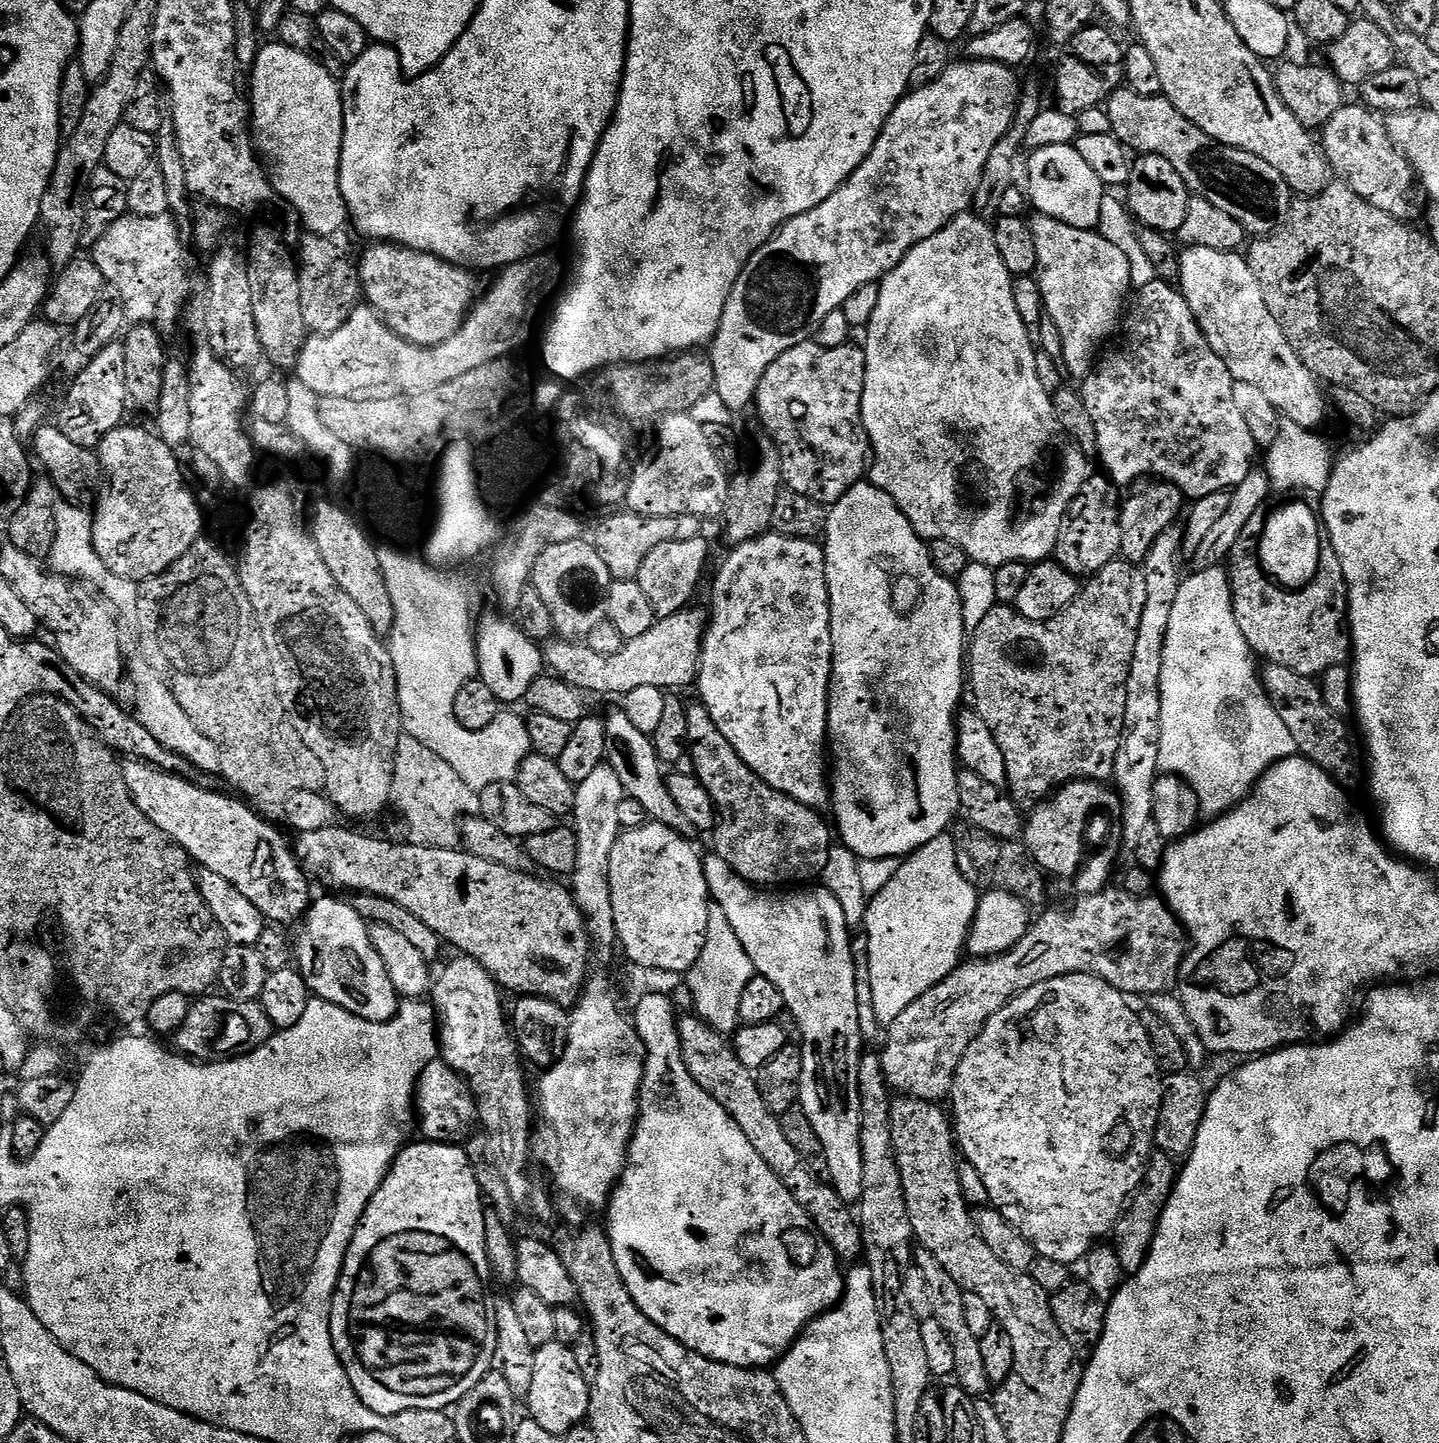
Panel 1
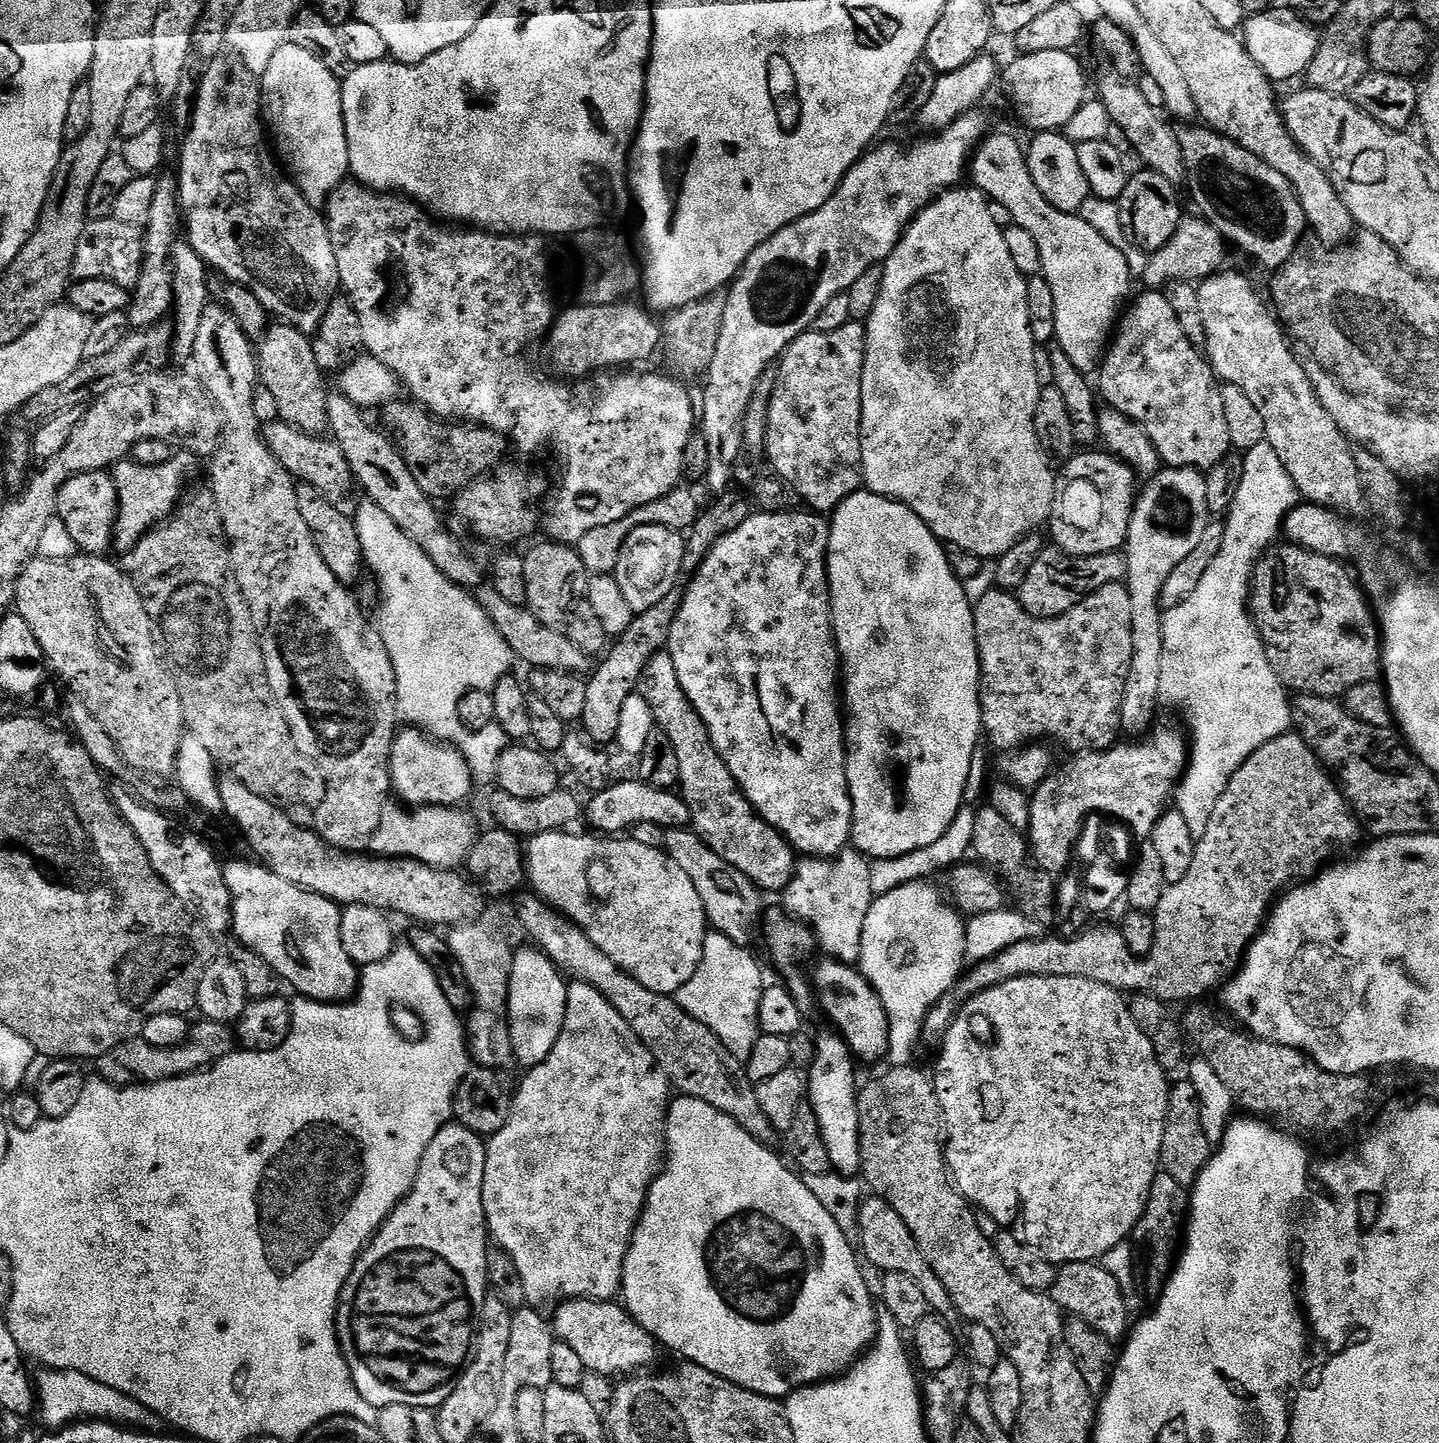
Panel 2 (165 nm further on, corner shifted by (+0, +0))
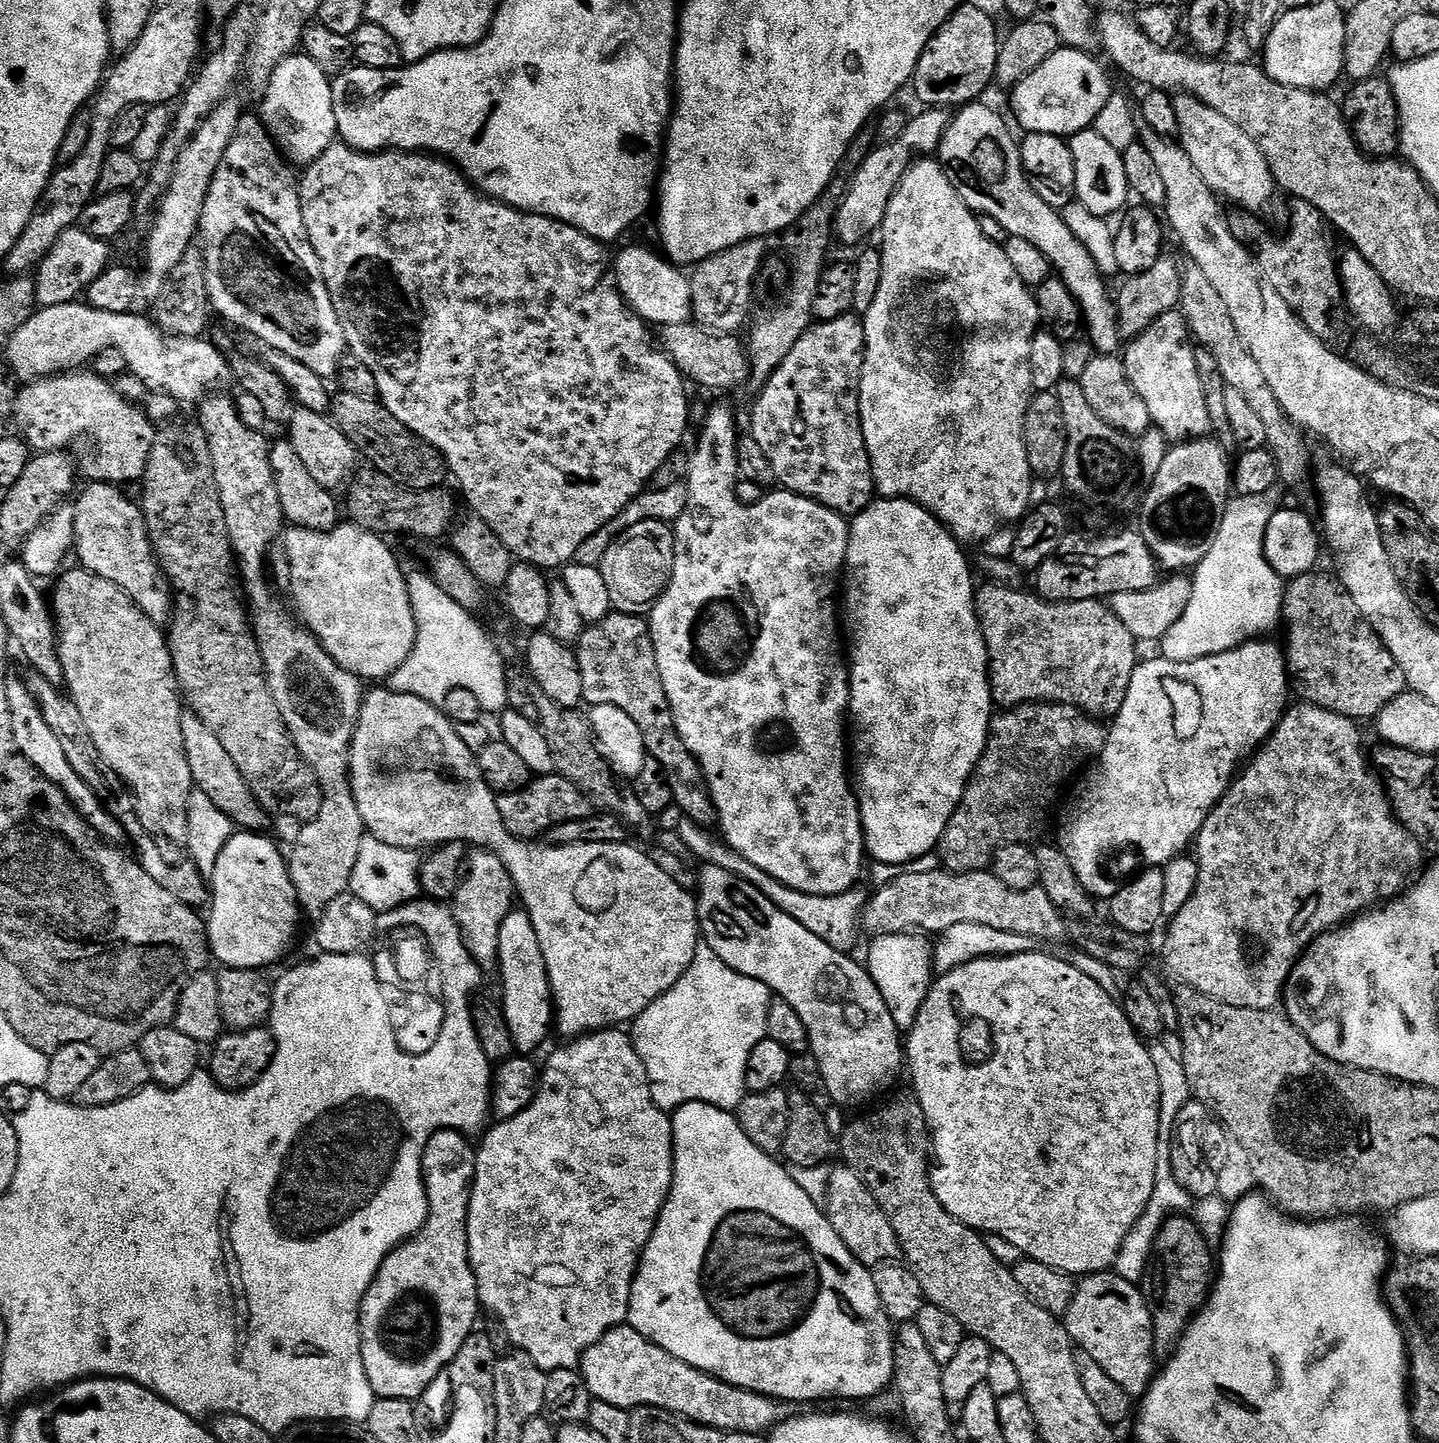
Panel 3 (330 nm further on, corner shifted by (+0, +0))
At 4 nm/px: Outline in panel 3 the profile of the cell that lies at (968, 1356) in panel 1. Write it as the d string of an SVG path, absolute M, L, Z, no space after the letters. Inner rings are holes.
M837 1163L829 1174L828 1193L826 1194L823 1211L828 1213L830 1226L846 1242L846 1250L854 1254L862 1263L869 1266L879 1266L901 1259L900 1243L898 1234L894 1234L894 1226L890 1226L890 1218L878 1206L874 1194L867 1188L865 1182L847 1166Z

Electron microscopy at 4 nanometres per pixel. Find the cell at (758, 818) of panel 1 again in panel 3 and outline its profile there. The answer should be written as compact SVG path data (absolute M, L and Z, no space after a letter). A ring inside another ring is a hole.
M613 610L597 624L585 627L584 633L574 645L574 651L578 658L578 670L582 670L584 704L588 706L605 704L606 706L618 706L618 710L626 710L626 714L630 714L630 718L634 718L638 730L642 730L642 742L646 742L649 757L660 763L660 769L664 771L665 781L672 791L673 805L677 809L680 807L682 810L680 812L698 825L708 826L711 820L713 823L712 797L702 787L700 762L693 758L690 750L686 750L686 742L682 742L672 721L670 702L666 698L666 690L662 686L662 674L658 674L658 662L654 654L654 642L649 621L642 616L631 616L625 612Z

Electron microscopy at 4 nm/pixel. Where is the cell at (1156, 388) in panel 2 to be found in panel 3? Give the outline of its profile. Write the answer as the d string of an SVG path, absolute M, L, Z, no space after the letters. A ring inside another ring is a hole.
M1178 310L1162 314L1132 344L1123 349L1122 359L1126 374L1138 390L1138 398L1146 402L1153 425L1169 442L1187 442L1209 435L1212 423L1210 410L1206 410L1205 394L1201 379L1198 378L1197 363L1194 360L1193 337L1188 331L1188 323Z

